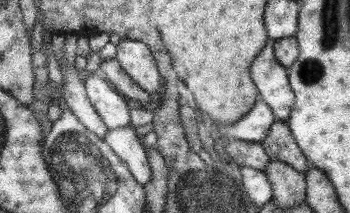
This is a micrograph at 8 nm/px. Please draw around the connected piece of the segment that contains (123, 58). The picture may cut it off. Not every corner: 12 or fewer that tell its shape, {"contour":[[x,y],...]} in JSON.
{"contour":[[123,39],[116,60],[149,94],[165,88],[149,48]]}

